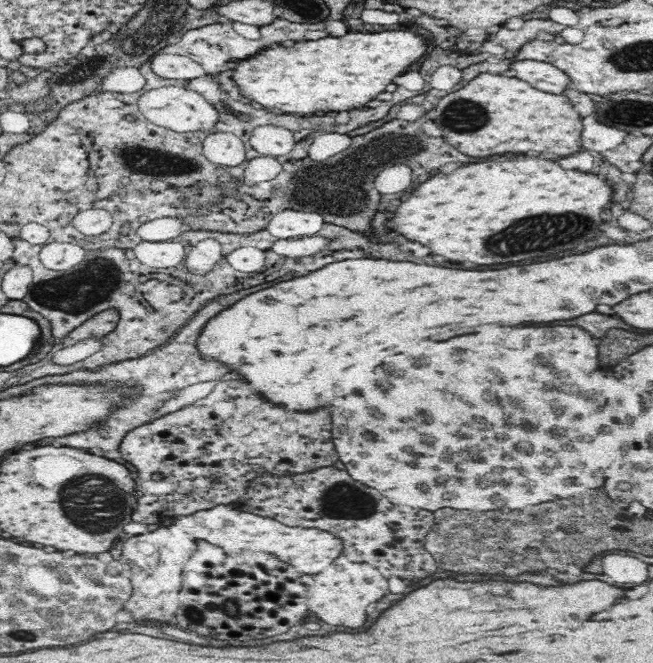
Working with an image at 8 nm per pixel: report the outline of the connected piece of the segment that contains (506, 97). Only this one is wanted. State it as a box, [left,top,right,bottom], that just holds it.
[435,72,582,156]

